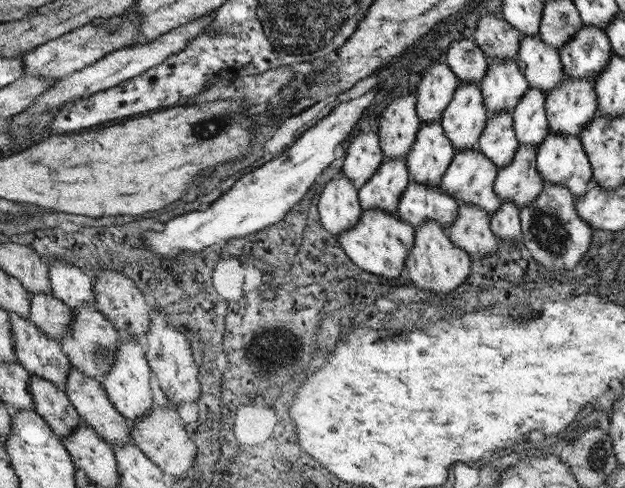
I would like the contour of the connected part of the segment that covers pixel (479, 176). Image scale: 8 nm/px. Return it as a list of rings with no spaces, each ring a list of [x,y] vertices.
[[[456,149],[454,161],[444,173],[440,189],[456,201],[474,203],[490,217],[490,213],[496,213],[502,205],[494,191],[496,175],[496,165],[486,159],[486,155],[480,155],[478,149]]]

